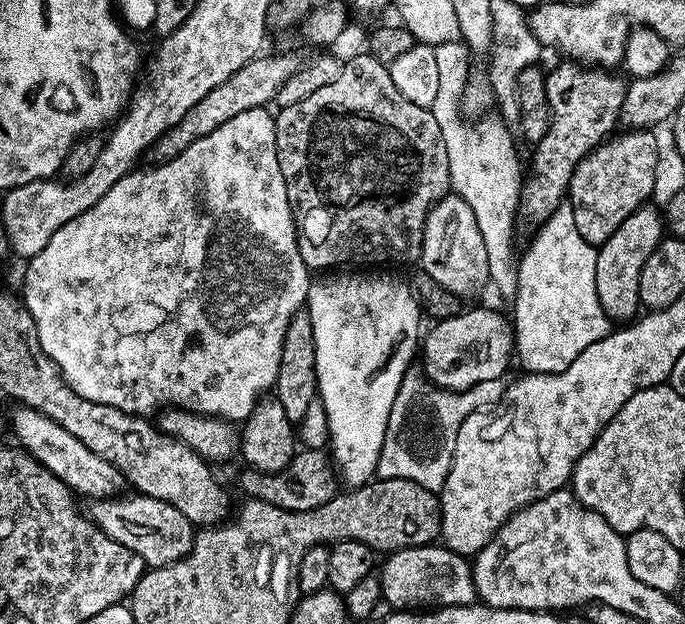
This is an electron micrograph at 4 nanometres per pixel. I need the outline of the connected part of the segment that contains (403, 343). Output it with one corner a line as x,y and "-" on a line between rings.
344,270
341,276
332,276
336,274
328,274
325,280
316,280
313,279
311,283
308,285
308,298
306,301
306,311
310,314
310,322
314,326
314,346
316,347
316,391
318,393
318,399
322,402
322,406
326,410
326,418
328,419
328,435
330,437
330,456
333,461
338,465
339,471
342,473
344,471
344,476
346,479
349,480
349,485
352,486
359,486
362,484
367,484
369,481
376,476
376,467
378,467
378,458
380,457
380,451
382,450
382,442
384,441
384,435
386,434
386,426
388,425
388,419
390,418
390,410
394,406
394,398
398,394
398,390
400,389
400,384
404,381
404,379
409,375
410,369
408,367
412,364
412,355
417,355
418,352
418,345
421,343
422,340
422,328
420,332
420,316
422,317
422,309
418,303
418,297
413,291
411,287
407,283
404,284
400,280
395,280
392,276
359,276
359,271
356,270

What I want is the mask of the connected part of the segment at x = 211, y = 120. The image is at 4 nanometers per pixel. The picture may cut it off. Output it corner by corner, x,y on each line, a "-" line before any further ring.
284,52
281,56
261,54
255,60
246,62
242,70
230,74
226,82
214,86
214,90
210,90
210,94
202,98
202,102
195,104
185,114
180,124
175,124
169,132
163,132
147,150
147,158
152,159
153,165
164,164
167,160
172,160
178,154
182,154
182,150
186,150
190,142
198,142
198,138
210,134
210,130
234,118
234,114
242,114
242,110
254,110
271,105
276,99
278,90
286,82
286,78
297,72
305,62
306,56
300,52

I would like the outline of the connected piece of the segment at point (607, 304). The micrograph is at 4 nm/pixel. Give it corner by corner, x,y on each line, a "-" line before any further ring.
651,206
634,210
634,214
630,214
630,218
626,218
626,222
622,222
622,226
618,226
618,230
614,230
614,234
610,234
610,238
606,238
606,242
599,245
596,254
596,289
598,302
609,321
628,322
641,311
638,282
642,266
646,266
646,258
654,254
654,250
665,235
666,224
662,216
661,220

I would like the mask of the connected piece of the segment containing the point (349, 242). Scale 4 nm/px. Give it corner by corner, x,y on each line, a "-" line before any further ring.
362,54
362,56
356,56
349,64
345,63
340,69
338,78
334,78
334,82
328,83
326,86
322,86
322,90
314,90
314,94
310,94
310,98
302,98
302,102
294,102
294,106
286,106
280,108
275,113
276,117
276,149
278,150
278,166
282,170
282,178
286,182
286,194
288,195
288,201
292,207
292,217
296,223
296,241
300,247
300,253
302,258
306,262
306,266
310,270
316,270
316,268
328,268
324,270
332,270
335,264
344,264
340,266
360,266
356,264
384,264
387,260
412,260
415,261
420,254
420,247
422,246
422,238
424,237
424,227
426,226
426,218
428,217
428,211
443,198
443,196
449,195
450,192
450,162
446,158
446,142
442,142
442,130
438,130
438,122
434,118
431,108
423,108
422,106
414,106
414,102
409,102
398,91
398,86
394,86
394,78
390,78
388,73
388,65
383,64
380,61
376,61
375,58
369,54

